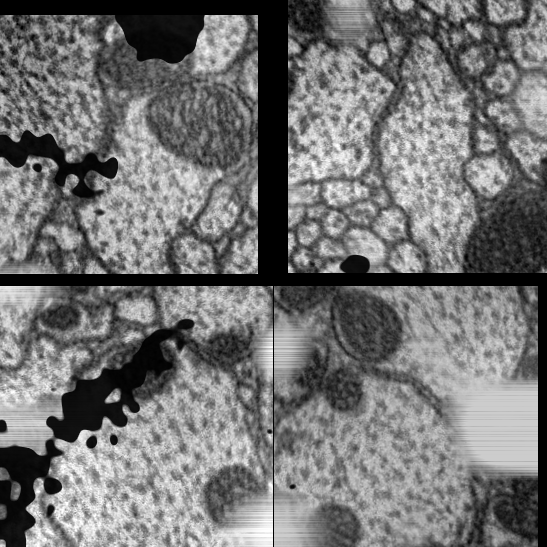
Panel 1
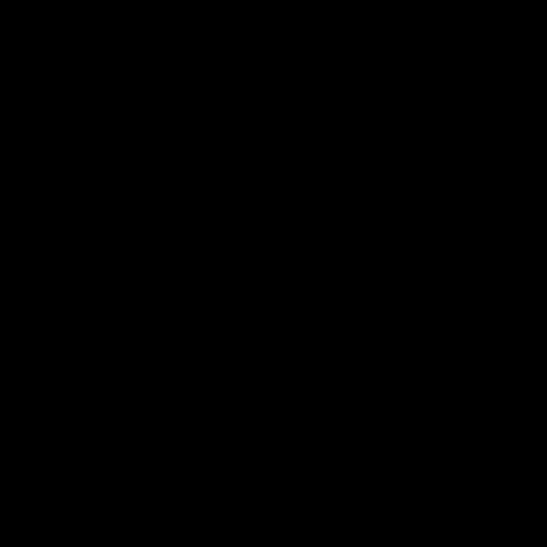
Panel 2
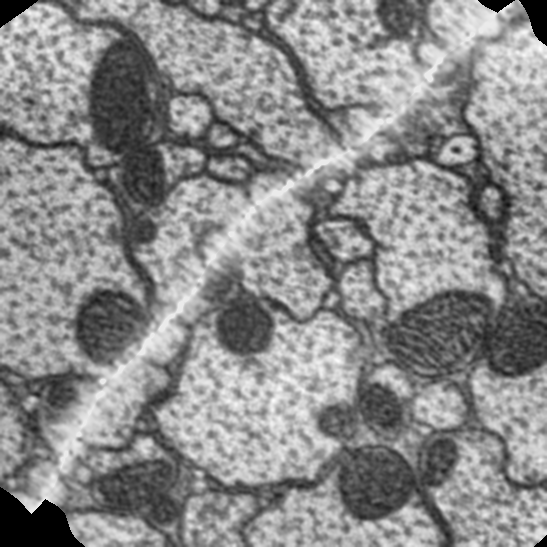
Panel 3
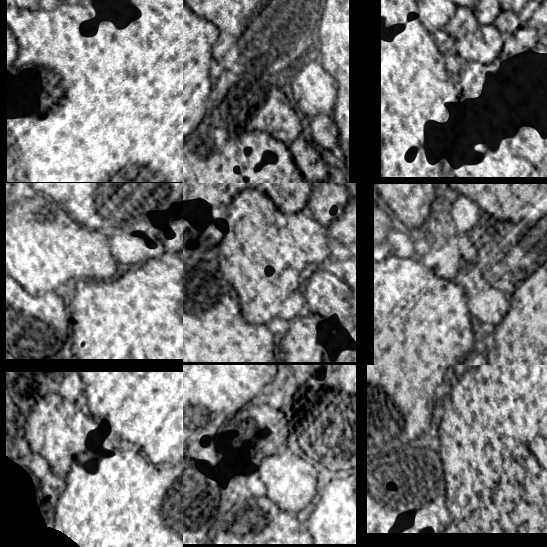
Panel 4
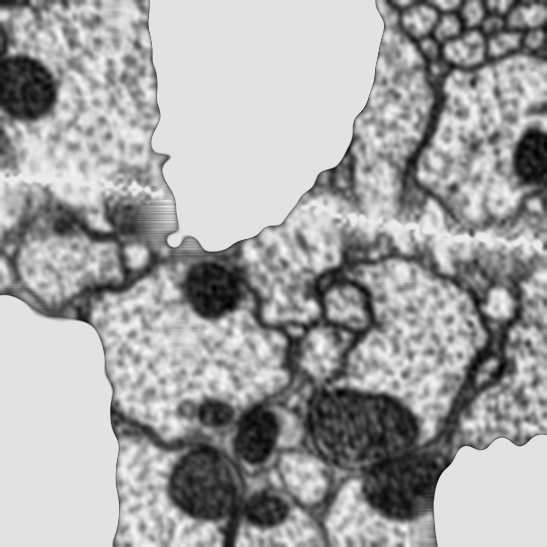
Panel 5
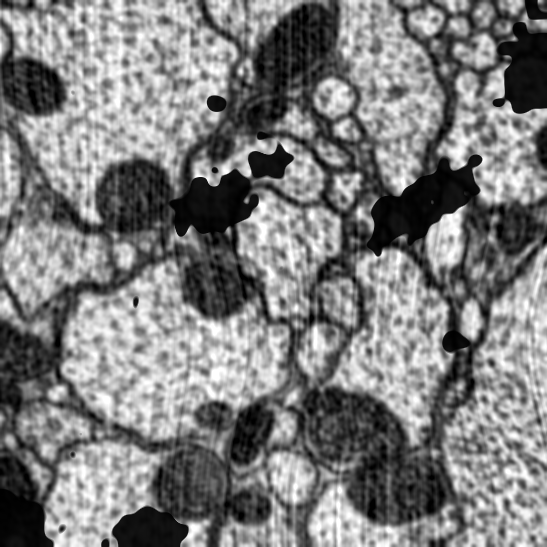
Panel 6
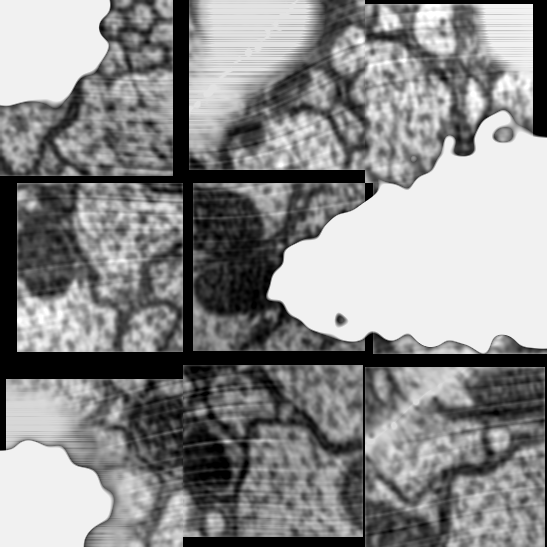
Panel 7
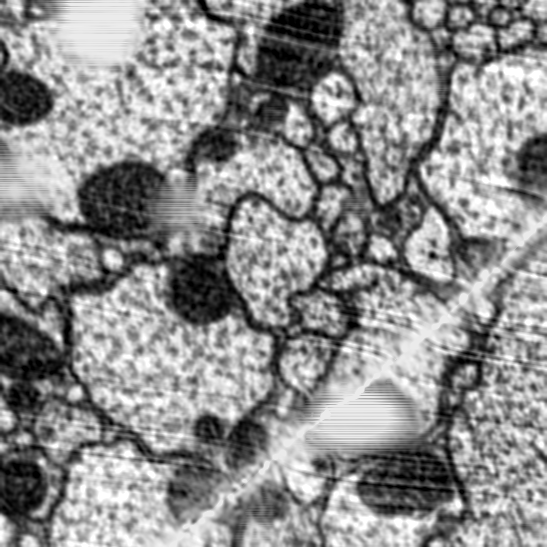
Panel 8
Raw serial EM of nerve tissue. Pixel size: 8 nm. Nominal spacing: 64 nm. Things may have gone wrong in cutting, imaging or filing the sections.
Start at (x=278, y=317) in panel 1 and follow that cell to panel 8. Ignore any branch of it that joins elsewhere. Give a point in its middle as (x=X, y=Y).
(x=306, y=471)

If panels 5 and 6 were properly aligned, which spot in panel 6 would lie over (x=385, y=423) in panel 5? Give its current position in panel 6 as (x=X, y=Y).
(x=368, y=428)

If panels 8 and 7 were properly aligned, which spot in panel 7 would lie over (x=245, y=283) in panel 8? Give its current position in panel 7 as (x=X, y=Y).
(x=94, y=242)

